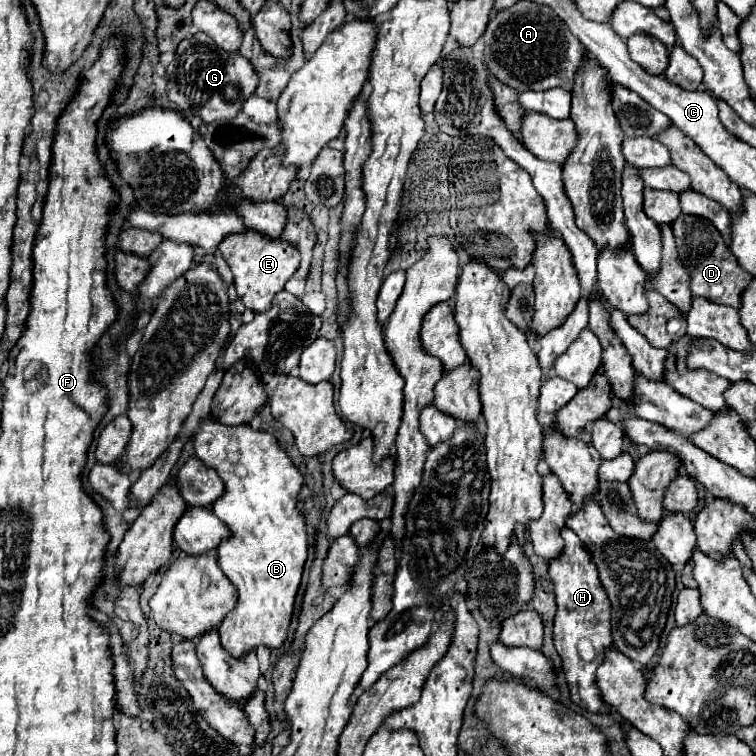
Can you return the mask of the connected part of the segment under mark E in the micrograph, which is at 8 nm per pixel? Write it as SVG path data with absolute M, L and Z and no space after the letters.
M256 231L228 235L218 245L218 251L222 253L224 261L234 273L234 287L238 299L242 301L244 307L252 309L256 315L266 313L270 309L272 297L284 289L284 283L294 275L300 261L300 253L296 251L296 247L280 239L268 239Z

